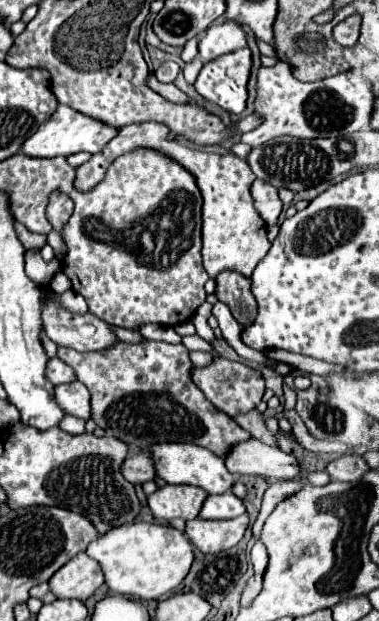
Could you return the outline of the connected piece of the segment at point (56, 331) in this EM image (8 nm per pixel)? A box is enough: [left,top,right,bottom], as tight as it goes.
[42,306,118,350]

